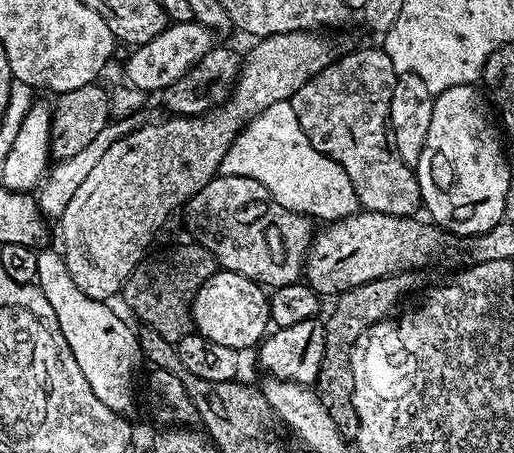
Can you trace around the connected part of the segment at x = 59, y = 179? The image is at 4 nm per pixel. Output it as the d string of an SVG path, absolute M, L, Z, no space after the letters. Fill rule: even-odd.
M134 87L128 88L126 91L128 93L112 92L110 94L111 115L115 120L108 123L78 155L73 155L72 158L65 159L64 161L55 161L50 166L49 172L37 189L39 209L43 212L44 218L59 218L65 211L65 207L69 207L69 199L73 199L77 187L81 187L81 183L85 183L86 177L93 172L93 167L99 162L101 155L105 155L105 151L109 151L109 147L113 147L113 143L117 143L119 139L127 136L127 134L133 132L137 127L137 121L134 121L131 116L142 107L145 94L142 89ZM118 117L127 118L124 121L118 121Z

